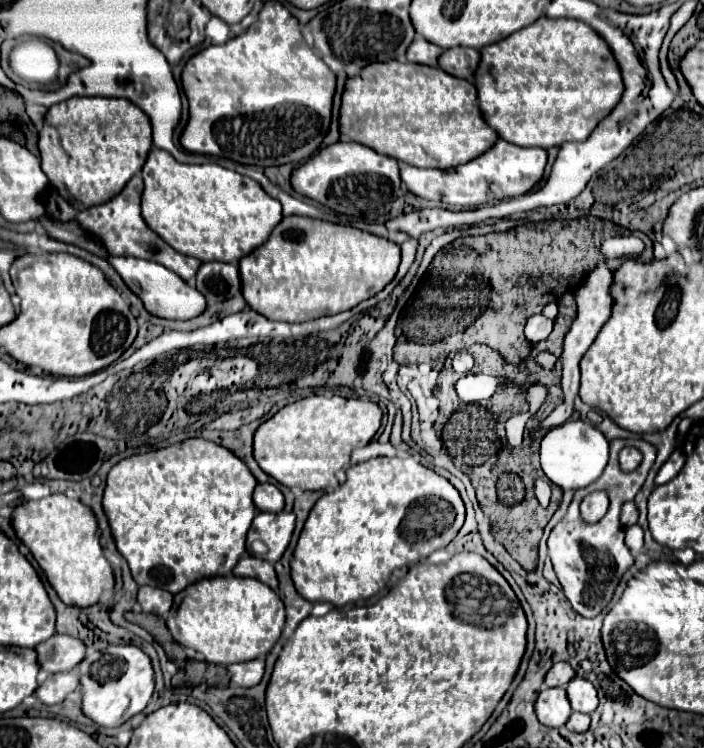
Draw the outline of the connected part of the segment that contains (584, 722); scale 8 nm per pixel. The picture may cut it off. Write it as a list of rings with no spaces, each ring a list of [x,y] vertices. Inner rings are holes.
[[[570,710],[570,720],[566,722],[566,728],[568,728],[568,730],[574,730],[574,732],[586,732],[588,726],[590,726],[590,716],[586,716],[586,714],[582,714],[582,712],[573,711],[574,710]]]

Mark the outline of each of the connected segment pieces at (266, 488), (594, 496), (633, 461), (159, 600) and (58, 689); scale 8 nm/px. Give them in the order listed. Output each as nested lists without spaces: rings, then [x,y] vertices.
[[[270,482],[256,484],[252,500],[254,500],[254,506],[258,512],[282,512],[282,508],[284,508],[282,492]]]
[[[592,492],[580,504],[582,520],[590,522],[590,524],[602,520],[606,510],[608,510],[608,496],[606,496],[606,492]]]
[[[632,446],[624,447],[619,453],[620,467],[624,472],[631,472],[636,469],[641,461],[641,452]]]
[[[140,586],[136,600],[138,600],[138,604],[142,606],[144,612],[150,612],[150,614],[156,614],[156,616],[166,616],[172,608],[172,594],[162,590],[162,588]]]
[[[62,672],[62,674],[52,674],[48,676],[40,688],[36,688],[36,696],[42,704],[60,704],[66,694],[74,692],[78,688],[78,674],[76,672]]]

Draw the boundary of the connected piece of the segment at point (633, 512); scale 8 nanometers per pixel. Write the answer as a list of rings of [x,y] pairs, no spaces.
[[[626,502],[626,504],[622,506],[620,522],[622,522],[624,526],[632,526],[632,524],[636,524],[636,520],[638,520],[638,508],[636,508],[636,504],[634,504],[634,502]]]

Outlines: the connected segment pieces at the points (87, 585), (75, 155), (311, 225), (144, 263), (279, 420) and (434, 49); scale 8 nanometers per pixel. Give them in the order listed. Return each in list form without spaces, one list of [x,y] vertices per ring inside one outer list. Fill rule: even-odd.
[[[50,494],[44,500],[22,502],[12,512],[12,528],[24,546],[30,548],[43,575],[68,606],[94,606],[104,590],[114,588],[114,572],[98,542],[98,524],[88,506],[64,494]]]
[[[70,98],[54,104],[44,116],[44,128],[38,138],[40,164],[50,180],[50,186],[68,200],[68,196],[80,202],[84,208],[108,202],[116,196],[126,182],[142,170],[146,156],[152,148],[152,126],[148,116],[126,98]]]
[[[304,216],[282,218],[266,244],[240,260],[242,296],[246,304],[282,322],[306,322],[338,314],[380,292],[396,274],[400,246],[350,226]]]
[[[108,256],[106,260],[122,276],[124,284],[142,300],[144,308],[150,314],[168,320],[190,320],[204,312],[206,308],[204,296],[196,288],[188,286],[182,278],[178,278],[178,274],[164,268],[162,264],[154,264],[150,260],[140,260],[132,256]]]
[[[332,390],[325,391],[322,394],[313,394],[292,402],[278,410],[270,420],[258,426],[254,434],[254,458],[258,466],[278,480],[282,486],[288,488],[302,488],[302,490],[320,490],[324,486],[338,486],[338,472],[350,464],[350,456],[354,448],[366,446],[376,430],[380,428],[382,420],[382,410],[378,404],[361,398],[343,398]]]
[[[416,36],[416,38],[414,38],[414,44],[410,44],[410,48],[406,50],[406,58],[408,58],[410,62],[416,62],[416,64],[436,66],[440,52],[442,52],[442,48],[438,48],[436,44],[430,44],[430,42],[424,40],[422,36]]]

